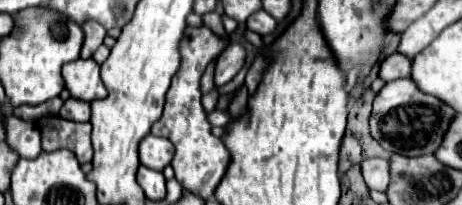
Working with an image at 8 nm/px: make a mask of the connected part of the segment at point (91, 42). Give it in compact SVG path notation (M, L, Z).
M94 21L84 23L82 29L84 29L84 35L86 35L86 39L84 39L84 47L82 47L82 55L92 57L94 51L102 45L102 39L106 37L106 29L104 29L102 25L94 23Z

